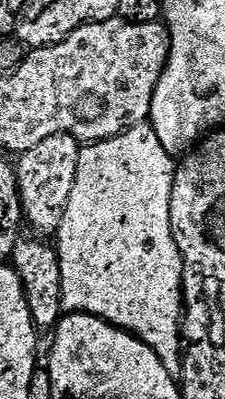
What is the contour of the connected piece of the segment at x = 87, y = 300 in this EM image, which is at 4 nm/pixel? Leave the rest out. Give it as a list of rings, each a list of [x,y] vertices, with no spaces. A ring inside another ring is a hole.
[[[152,124],[136,125],[133,129],[121,133],[118,137],[112,137],[106,141],[89,143],[84,146],[79,155],[77,164],[77,174],[75,183],[71,191],[71,199],[67,203],[67,211],[63,215],[61,231],[57,234],[55,250],[61,266],[62,281],[62,301],[61,304],[66,310],[75,313],[90,313],[93,317],[102,317],[110,325],[116,325],[118,329],[125,330],[139,338],[167,367],[167,371],[177,375],[181,371],[181,359],[183,356],[183,341],[180,336],[161,337],[161,320],[164,319],[165,305],[169,309],[178,308],[181,296],[181,276],[183,275],[183,259],[179,255],[179,247],[173,238],[171,231],[171,191],[173,190],[173,174],[175,172],[174,158],[170,157],[169,152],[159,143],[159,135],[154,131]]]

